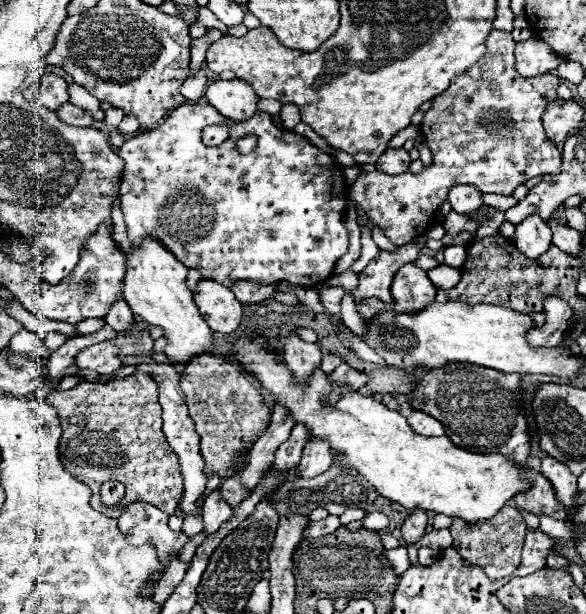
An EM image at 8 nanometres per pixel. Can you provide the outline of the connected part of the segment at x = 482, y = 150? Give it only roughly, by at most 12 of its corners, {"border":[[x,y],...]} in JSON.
{"border":[[509,32],[431,100],[421,174],[351,186],[393,244],[425,234],[451,184],[509,196],[561,172]]}

